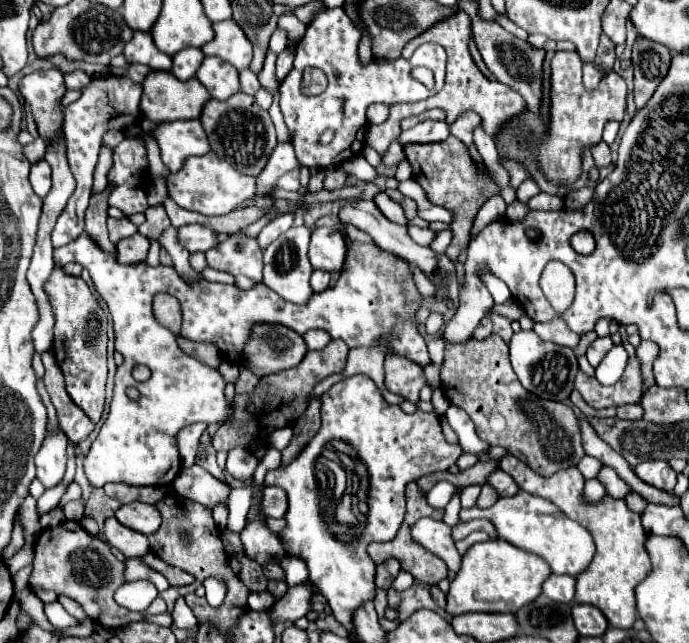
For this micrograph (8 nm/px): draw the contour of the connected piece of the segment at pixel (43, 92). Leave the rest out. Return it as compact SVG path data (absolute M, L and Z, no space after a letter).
M56 68L36 70L20 80L20 94L32 108L40 138L50 144L64 138L64 74Z

